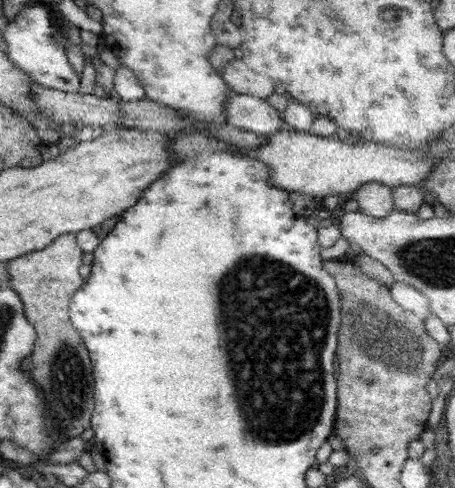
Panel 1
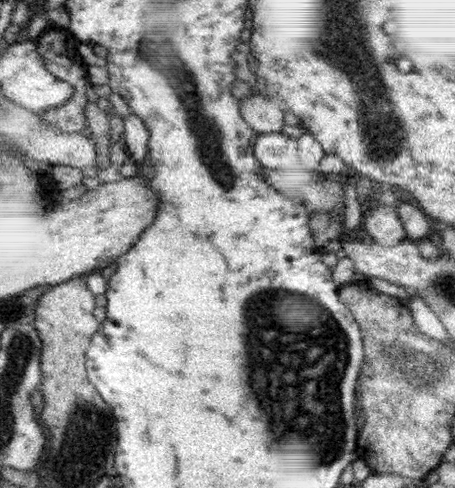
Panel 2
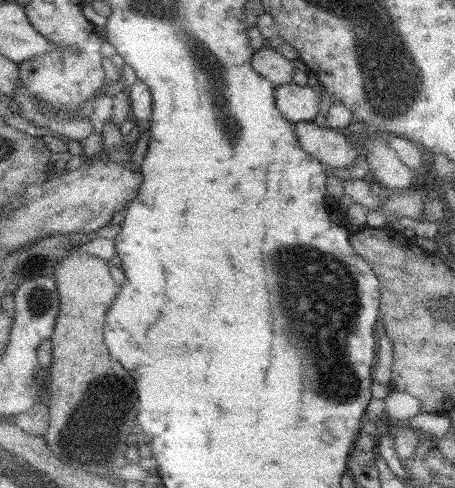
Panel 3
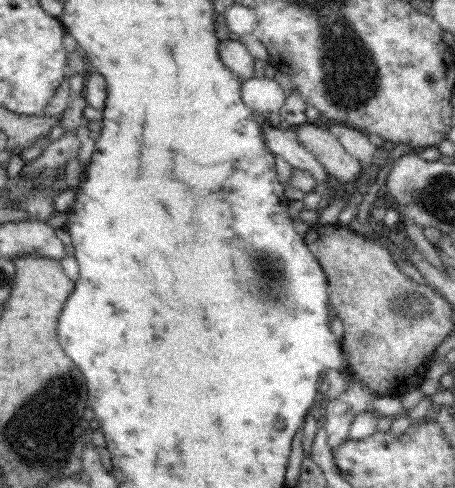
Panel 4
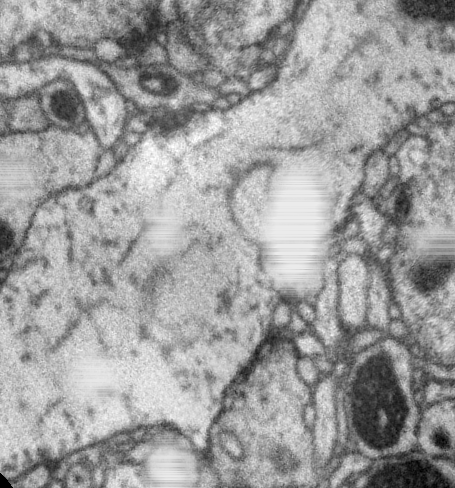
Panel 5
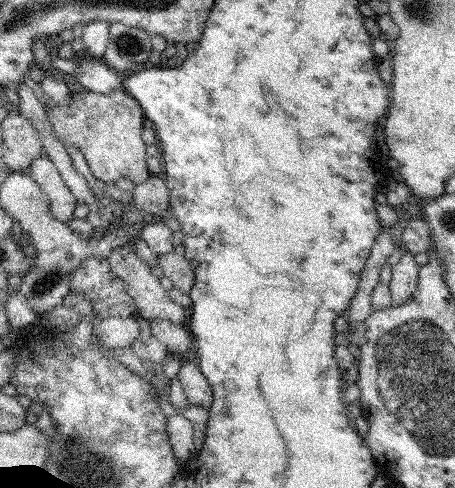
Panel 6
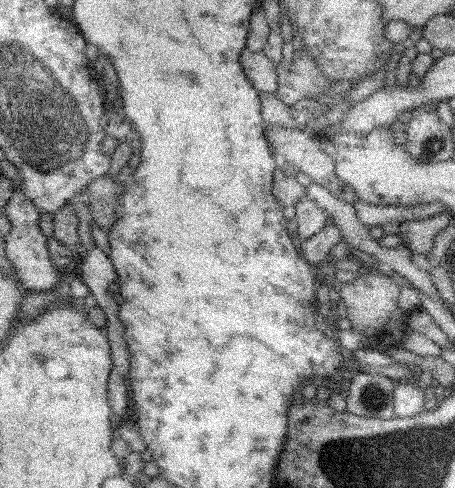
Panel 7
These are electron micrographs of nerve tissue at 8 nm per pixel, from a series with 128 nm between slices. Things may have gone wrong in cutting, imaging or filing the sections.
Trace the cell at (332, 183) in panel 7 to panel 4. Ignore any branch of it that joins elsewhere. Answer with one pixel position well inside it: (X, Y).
(321, 143)

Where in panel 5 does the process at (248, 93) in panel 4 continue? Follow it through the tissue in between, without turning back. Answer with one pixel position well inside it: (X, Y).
(373, 223)

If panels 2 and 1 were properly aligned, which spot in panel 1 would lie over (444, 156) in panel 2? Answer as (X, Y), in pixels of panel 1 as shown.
(432, 126)

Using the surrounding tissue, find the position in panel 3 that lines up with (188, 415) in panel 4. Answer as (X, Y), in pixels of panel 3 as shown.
(241, 424)

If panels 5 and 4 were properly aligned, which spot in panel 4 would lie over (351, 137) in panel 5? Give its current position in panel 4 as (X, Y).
(197, 59)

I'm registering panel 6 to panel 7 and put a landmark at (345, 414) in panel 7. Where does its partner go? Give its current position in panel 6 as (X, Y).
(154, 42)

